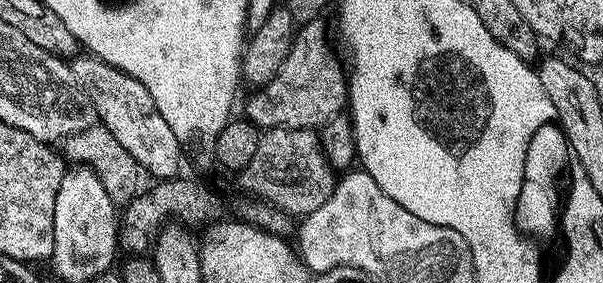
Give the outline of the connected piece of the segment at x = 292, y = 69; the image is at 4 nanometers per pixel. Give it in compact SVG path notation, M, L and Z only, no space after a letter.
M321 18L312 19L297 28L294 44L284 57L284 65L264 86L257 88L246 103L245 118L259 129L287 127L288 129L320 129L343 110L348 99L348 79L344 67L334 60L326 44L326 27Z

